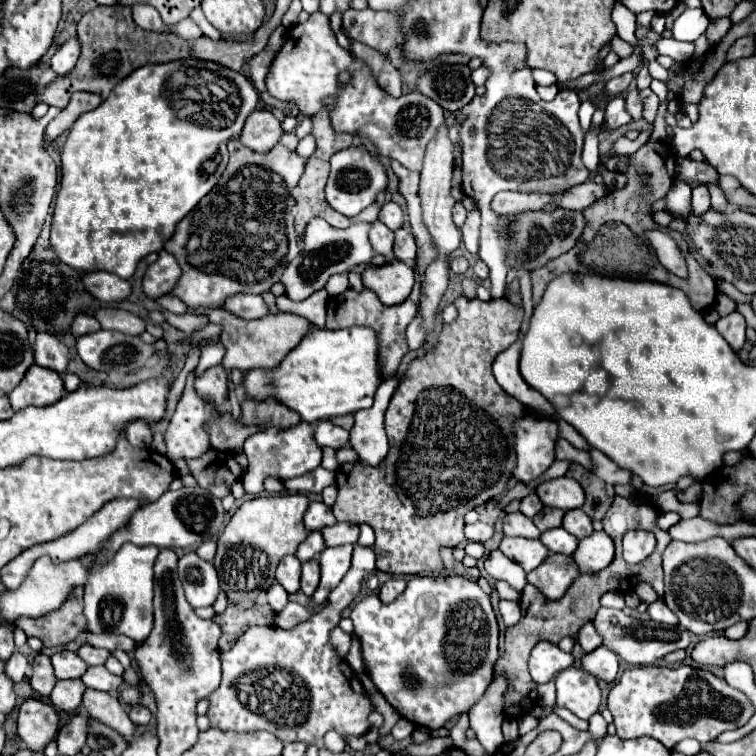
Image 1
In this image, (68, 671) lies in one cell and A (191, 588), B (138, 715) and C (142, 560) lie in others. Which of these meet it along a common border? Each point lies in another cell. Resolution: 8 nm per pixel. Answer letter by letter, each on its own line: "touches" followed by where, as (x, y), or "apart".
A: apart
B: apart
C: apart

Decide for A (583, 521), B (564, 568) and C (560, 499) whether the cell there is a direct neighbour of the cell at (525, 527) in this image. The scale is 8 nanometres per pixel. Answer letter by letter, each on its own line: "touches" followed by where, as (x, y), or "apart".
A: apart
B: apart
C: apart

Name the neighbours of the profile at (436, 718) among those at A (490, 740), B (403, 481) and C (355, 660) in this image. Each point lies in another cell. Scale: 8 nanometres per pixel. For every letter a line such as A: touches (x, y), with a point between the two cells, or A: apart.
A: touches (481, 696)
B: touches (424, 574)
C: touches (361, 654)

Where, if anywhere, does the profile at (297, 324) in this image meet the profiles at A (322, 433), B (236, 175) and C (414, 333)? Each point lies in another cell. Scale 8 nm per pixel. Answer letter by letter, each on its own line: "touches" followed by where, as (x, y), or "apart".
A: apart
B: touches (212, 308)
C: apart

